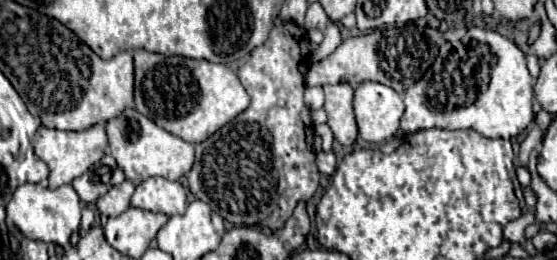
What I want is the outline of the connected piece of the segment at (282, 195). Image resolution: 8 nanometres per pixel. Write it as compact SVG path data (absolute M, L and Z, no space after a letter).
M295 22L275 26L269 40L251 52L249 60L239 68L239 80L251 96L251 104L237 118L219 128L205 142L195 144L195 164L187 174L189 190L209 204L221 218L235 226L269 226L281 228L293 214L297 202L309 200L319 188L319 170L313 152L313 122L303 102L305 94L305 66L301 56L301 44L297 36L305 36Z

